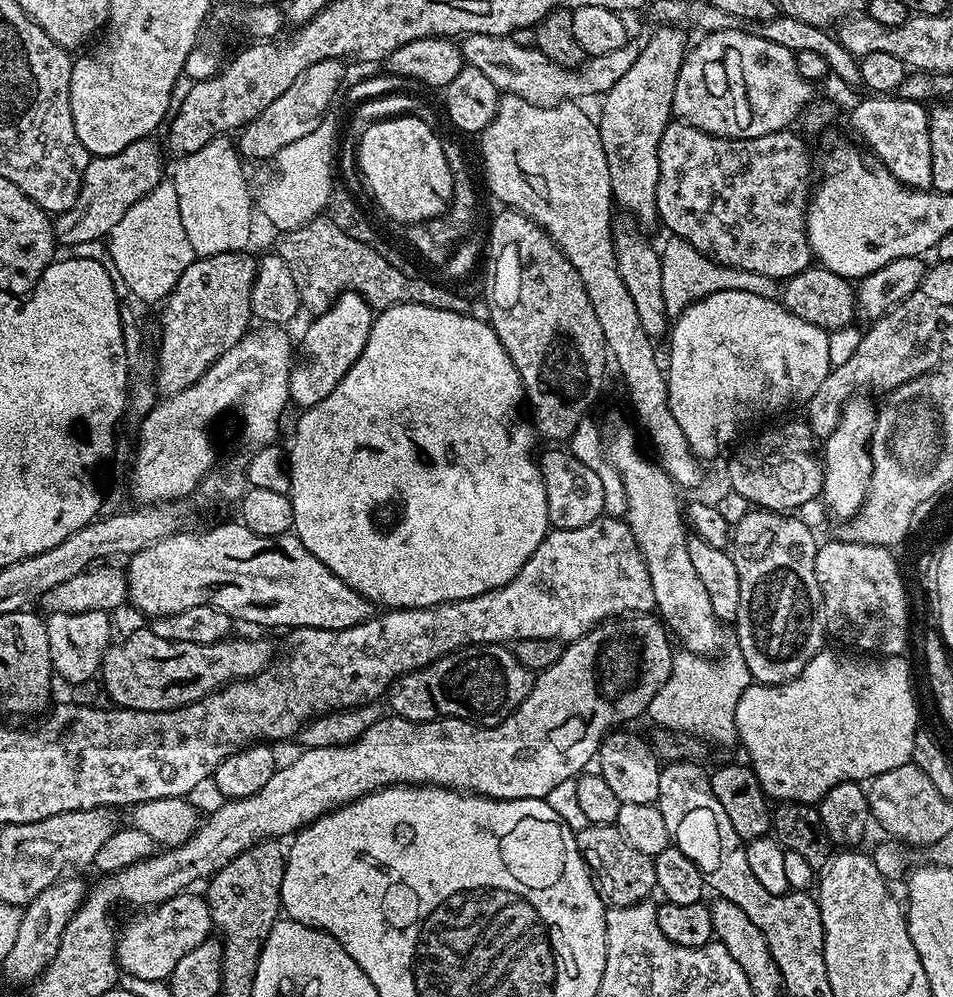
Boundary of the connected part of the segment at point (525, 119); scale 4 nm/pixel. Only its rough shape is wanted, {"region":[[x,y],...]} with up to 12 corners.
{"region":[[501,95],[478,136],[489,190],[578,270],[651,455],[701,461],[668,409],[618,274],[600,125]]}

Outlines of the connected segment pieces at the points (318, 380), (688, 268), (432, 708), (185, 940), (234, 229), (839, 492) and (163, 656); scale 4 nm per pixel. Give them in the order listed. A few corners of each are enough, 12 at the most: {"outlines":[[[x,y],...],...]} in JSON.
{"outlines":[[[344,292],[304,332],[288,375],[297,409],[318,406],[358,362],[374,309]],[[674,235],[660,252],[676,318],[704,296],[740,290],[777,299],[766,274],[727,268]],[[474,644],[399,676],[404,720],[501,724],[533,673],[511,647]],[[207,899],[149,907],[114,944],[121,973],[167,981],[213,935]],[[233,139],[175,162],[196,256],[245,251],[254,198]],[[847,400],[822,444],[822,500],[847,522],[868,496],[875,403]],[[147,627],[113,643],[113,705],[165,712],[274,659],[268,640],[170,642]]]}

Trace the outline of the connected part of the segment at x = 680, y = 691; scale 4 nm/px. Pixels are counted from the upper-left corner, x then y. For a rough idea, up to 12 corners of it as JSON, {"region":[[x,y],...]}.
{"region":[[739,647],[687,650],[646,716],[661,729],[735,745],[753,678]]}

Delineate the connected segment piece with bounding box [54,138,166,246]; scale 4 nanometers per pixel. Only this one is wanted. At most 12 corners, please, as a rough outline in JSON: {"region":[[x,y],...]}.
{"region":[[145,138],[89,159],[61,245],[104,240],[165,179]]}

